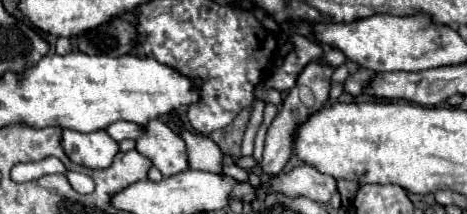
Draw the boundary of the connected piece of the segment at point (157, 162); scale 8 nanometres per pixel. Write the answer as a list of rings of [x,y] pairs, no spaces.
[[[153,120],[145,126],[149,134],[137,140],[137,150],[147,156],[163,176],[173,176],[189,170],[185,140],[175,134],[163,120]]]

